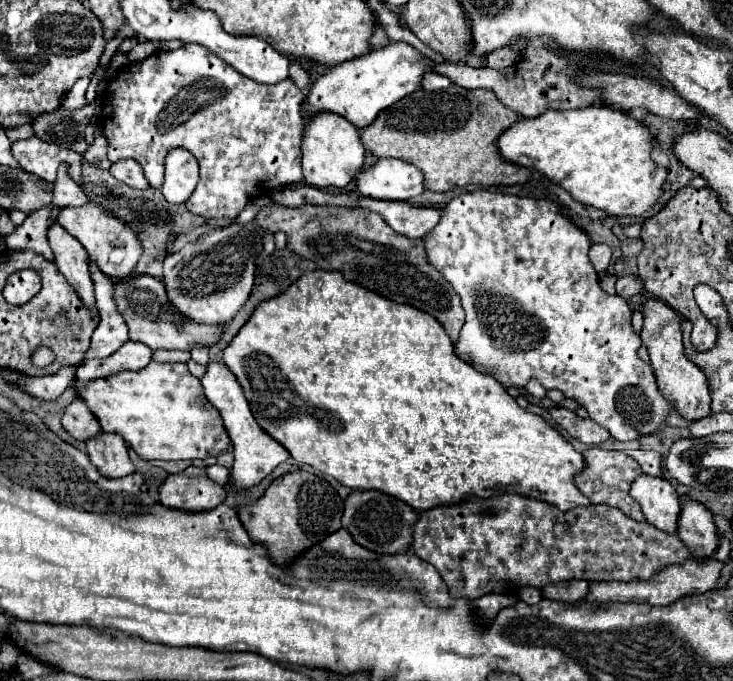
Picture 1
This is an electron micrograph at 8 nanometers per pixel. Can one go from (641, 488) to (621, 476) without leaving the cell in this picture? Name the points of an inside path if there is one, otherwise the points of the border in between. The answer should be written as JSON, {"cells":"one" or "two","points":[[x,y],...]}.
{"cells":"two","points":[[642,473],[632,482],[629,493],[641,506],[645,521]]}

